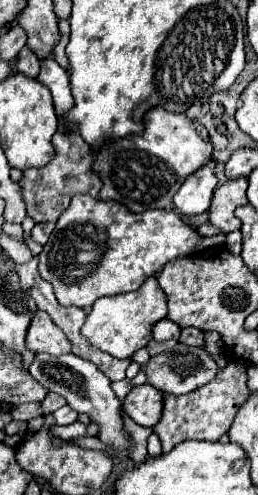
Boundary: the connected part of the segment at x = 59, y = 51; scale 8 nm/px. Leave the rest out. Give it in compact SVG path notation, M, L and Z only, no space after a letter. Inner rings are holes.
M60 36L60 42L54 48L54 56L60 60L60 66L68 71L70 70L70 62L66 56L66 44L68 44L68 36Z

